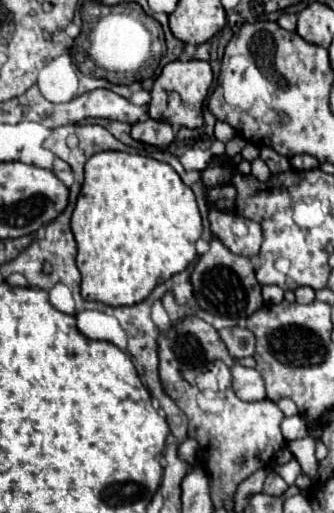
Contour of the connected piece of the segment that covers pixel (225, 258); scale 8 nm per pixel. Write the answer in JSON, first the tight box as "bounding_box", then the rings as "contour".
{"bounding_box":[190,239,262,319],"contour":[[[218,239],[210,241],[210,249],[194,265],[190,281],[192,281],[194,297],[198,305],[216,317],[244,319],[244,317],[250,317],[262,305],[260,283],[254,277],[254,267],[250,259],[230,253]]]}

